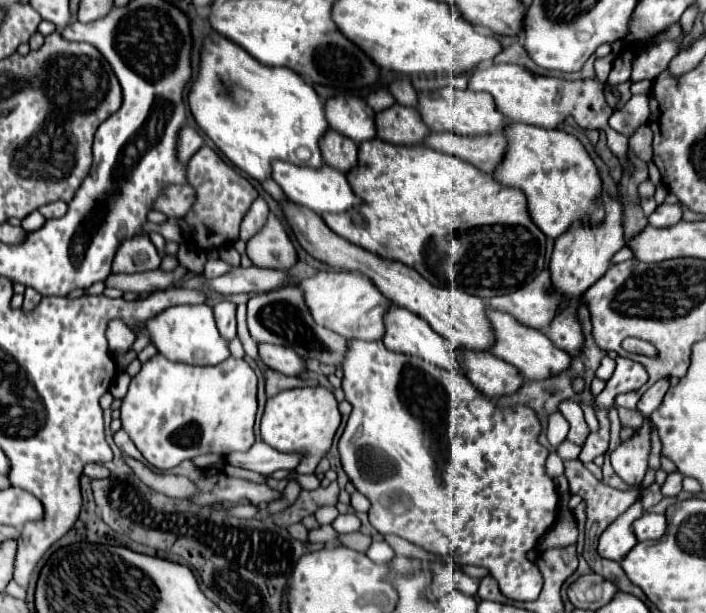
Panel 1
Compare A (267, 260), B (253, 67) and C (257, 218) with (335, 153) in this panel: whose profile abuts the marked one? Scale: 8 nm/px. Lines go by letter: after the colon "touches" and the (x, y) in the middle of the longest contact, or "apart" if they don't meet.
A: apart
B: touches (320, 146)
C: apart

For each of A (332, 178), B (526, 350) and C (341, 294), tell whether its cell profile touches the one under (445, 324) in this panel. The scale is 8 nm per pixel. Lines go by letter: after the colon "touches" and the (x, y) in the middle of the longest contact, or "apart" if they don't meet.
A: touches (304, 207)
B: touches (492, 329)
C: touches (370, 279)

